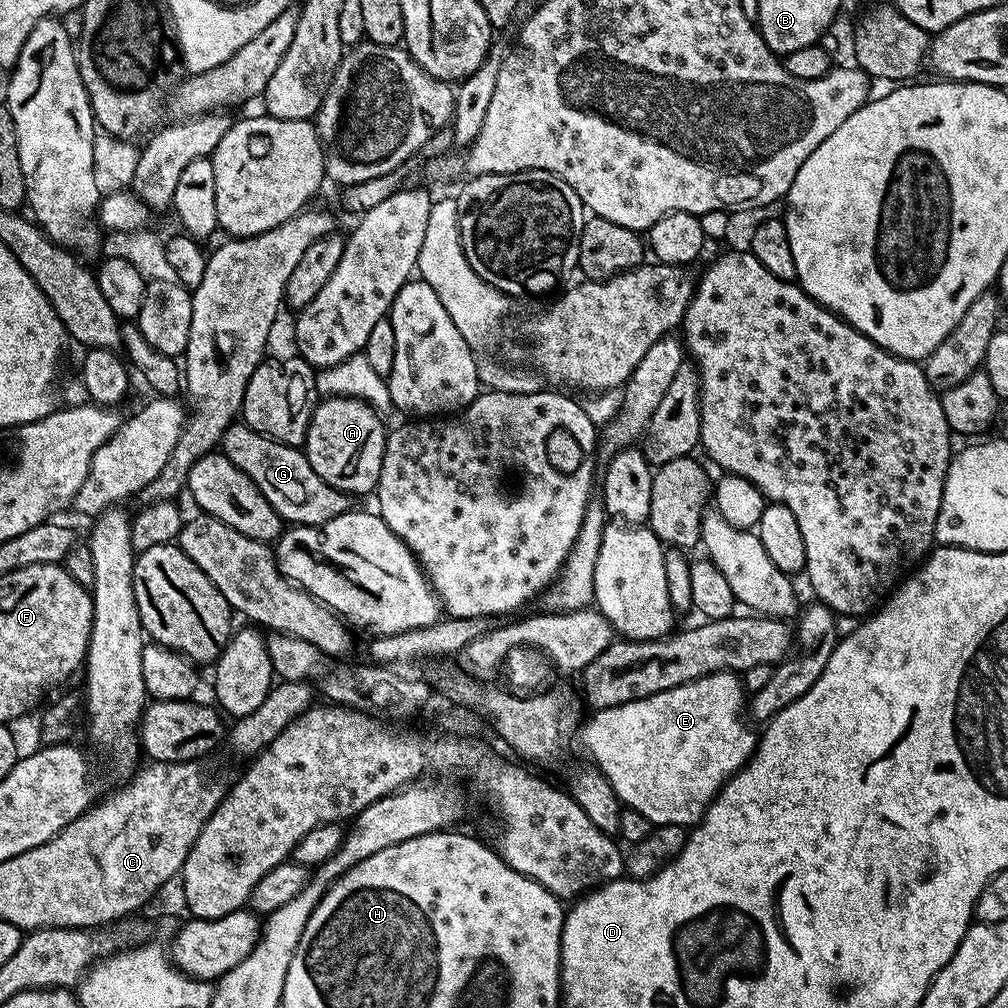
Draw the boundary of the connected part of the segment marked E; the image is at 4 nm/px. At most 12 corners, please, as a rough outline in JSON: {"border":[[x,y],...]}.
{"border":[[735,672],[578,732],[621,805],[699,824],[756,751]]}

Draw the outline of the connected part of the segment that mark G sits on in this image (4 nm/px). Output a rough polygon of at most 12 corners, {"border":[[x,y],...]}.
{"border":[[233,422],[222,452],[281,521],[322,526],[349,511],[299,447]]}

